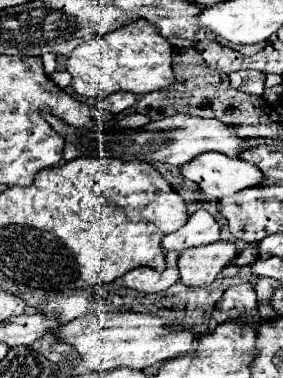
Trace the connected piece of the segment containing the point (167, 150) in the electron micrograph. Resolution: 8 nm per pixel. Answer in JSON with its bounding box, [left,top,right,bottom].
[49,114,253,168]

